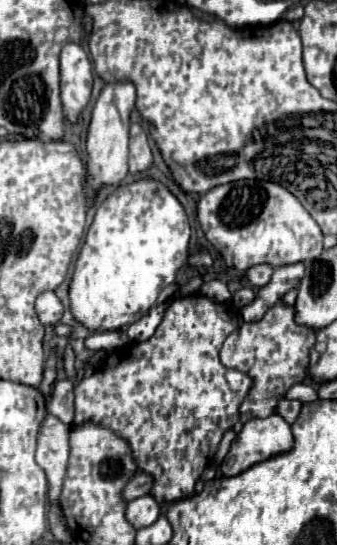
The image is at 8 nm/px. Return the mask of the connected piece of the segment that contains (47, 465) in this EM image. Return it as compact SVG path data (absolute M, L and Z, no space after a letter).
M52 414L46 416L38 434L36 462L46 472L50 504L58 504L58 498L60 498L62 480L66 474L66 464L68 464L68 450L70 450L68 434L70 434L70 426L60 422Z

